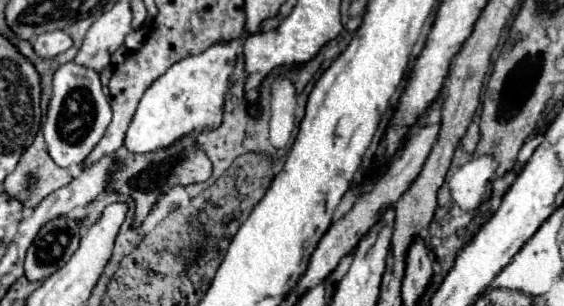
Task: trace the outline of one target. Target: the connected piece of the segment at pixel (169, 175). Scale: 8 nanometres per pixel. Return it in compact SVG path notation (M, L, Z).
M196 132L186 134L184 138L180 138L180 142L174 142L172 146L168 146L164 150L156 150L156 152L148 152L148 154L132 154L124 146L120 146L120 150L116 150L116 154L112 154L112 160L116 162L116 168L110 172L106 188L108 188L108 192L126 194L134 200L134 218L130 224L132 228L138 228L146 220L148 212L156 206L158 198L166 190L170 190L174 186L188 186L188 184L204 182L212 174L212 162L204 154L204 150L200 150Z

